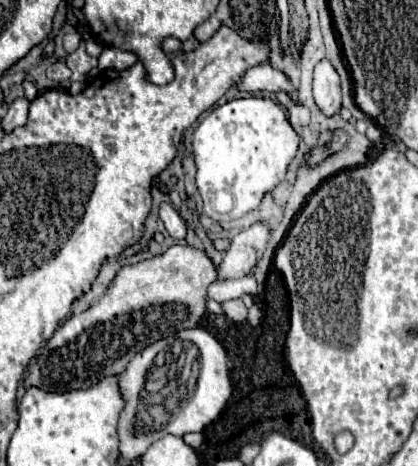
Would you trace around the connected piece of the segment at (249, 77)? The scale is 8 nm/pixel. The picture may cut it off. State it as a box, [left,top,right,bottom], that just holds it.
[237,65,291,93]

